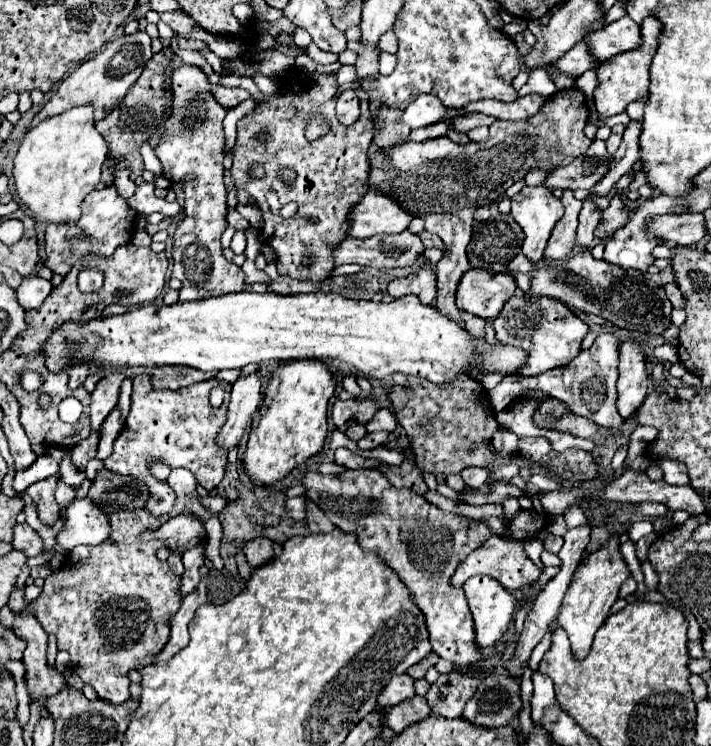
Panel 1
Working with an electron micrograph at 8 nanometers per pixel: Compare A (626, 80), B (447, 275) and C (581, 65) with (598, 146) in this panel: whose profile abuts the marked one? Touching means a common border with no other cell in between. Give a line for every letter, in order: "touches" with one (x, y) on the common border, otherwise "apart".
A: apart
B: touches (582, 153)
C: apart

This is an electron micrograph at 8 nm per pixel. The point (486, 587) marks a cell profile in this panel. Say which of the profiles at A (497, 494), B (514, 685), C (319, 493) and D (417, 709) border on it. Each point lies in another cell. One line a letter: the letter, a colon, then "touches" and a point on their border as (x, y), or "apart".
A: apart
B: apart
C: touches (472, 619)
D: apart

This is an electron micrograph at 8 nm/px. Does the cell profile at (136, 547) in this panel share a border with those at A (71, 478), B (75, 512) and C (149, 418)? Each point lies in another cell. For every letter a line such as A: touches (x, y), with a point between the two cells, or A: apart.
A: apart
B: touches (97, 543)
C: touches (152, 515)

